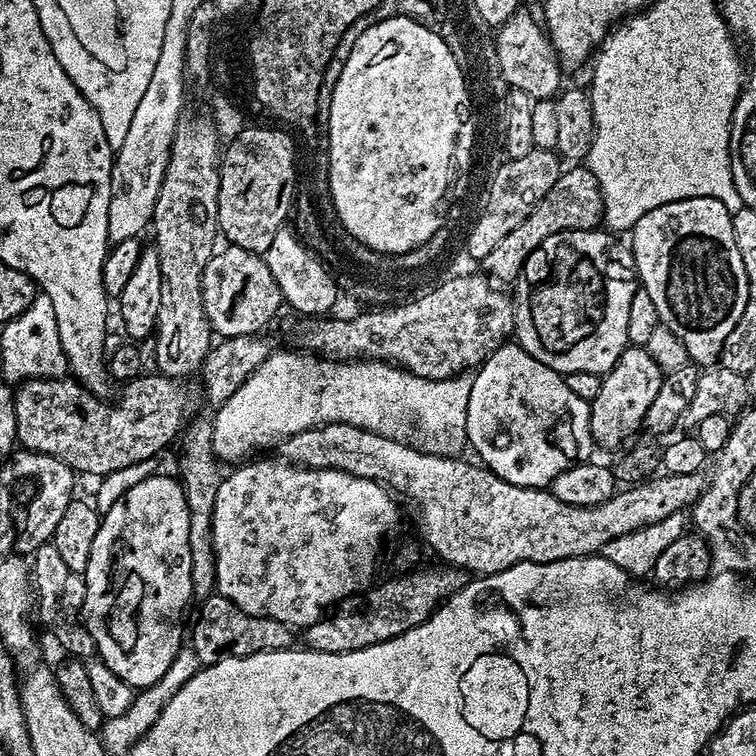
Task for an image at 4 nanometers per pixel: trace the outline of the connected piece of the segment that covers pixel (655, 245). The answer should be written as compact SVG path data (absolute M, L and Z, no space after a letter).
M688 198L642 214L630 233L630 251L639 287L650 294L661 325L686 346L689 361L697 366L712 366L719 361L722 346L726 338L730 338L730 330L738 326L738 318L742 318L746 310L748 279L746 266L742 266L742 254L738 254L732 218L733 213L714 198Z

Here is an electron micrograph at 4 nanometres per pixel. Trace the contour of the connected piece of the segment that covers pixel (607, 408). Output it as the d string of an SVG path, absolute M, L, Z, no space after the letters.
M629 346L620 355L619 362L603 373L598 394L591 401L589 414L592 443L597 449L625 447L641 431L646 410L658 395L662 370L654 358L650 358L647 347Z

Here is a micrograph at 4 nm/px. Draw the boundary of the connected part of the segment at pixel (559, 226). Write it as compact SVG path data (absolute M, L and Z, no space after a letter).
M587 167L569 168L572 168L569 172L568 169L561 171L558 182L554 182L550 194L546 194L546 198L542 198L538 206L534 206L530 218L526 218L522 226L518 226L518 230L510 230L510 234L506 234L506 238L502 238L502 242L498 242L498 246L494 246L494 250L490 250L490 254L482 261L483 271L493 281L519 281L524 271L526 258L530 258L530 254L534 254L534 250L538 250L538 246L542 246L542 242L550 238L550 234L569 232L579 228L596 230L601 227L604 219L604 199L598 182Z

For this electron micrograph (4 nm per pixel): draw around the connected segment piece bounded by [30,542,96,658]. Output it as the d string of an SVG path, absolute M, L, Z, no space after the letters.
M46 543L31 553L30 579L34 585L34 608L40 612L40 620L48 624L52 636L65 648L72 658L92 658L96 656L96 643L88 632L88 626L82 619L86 586L81 573L70 570L66 562L58 555L58 546Z

